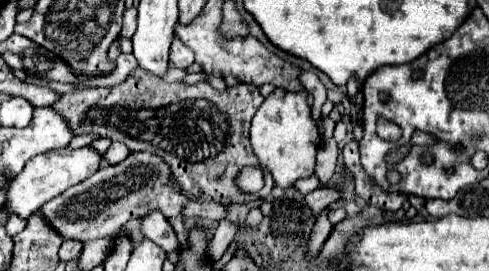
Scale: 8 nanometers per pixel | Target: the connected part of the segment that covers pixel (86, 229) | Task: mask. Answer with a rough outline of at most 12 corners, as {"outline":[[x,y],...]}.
{"outline":[[131,152],[43,204],[63,238],[117,234],[189,198],[165,160]]}

